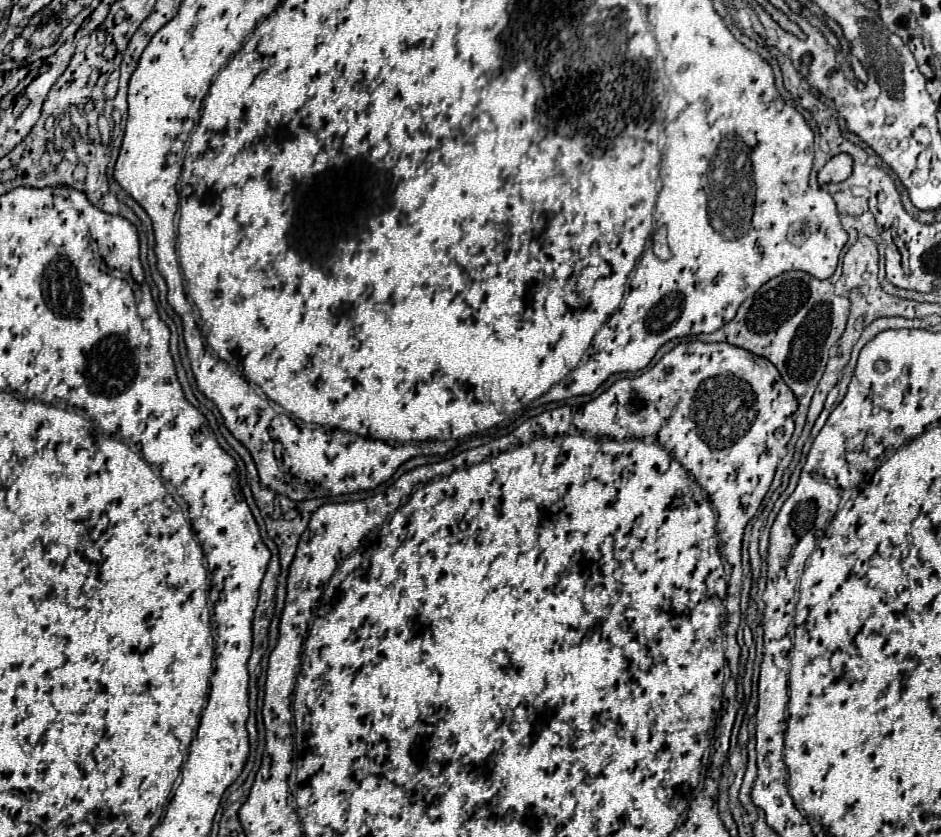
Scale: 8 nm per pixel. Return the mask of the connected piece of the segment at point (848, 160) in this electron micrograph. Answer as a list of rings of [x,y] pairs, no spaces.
[[[840,153],[832,157],[820,171],[818,171],[818,183],[842,183],[852,175],[852,157],[848,153]]]

